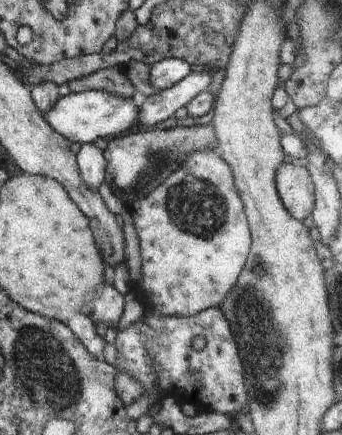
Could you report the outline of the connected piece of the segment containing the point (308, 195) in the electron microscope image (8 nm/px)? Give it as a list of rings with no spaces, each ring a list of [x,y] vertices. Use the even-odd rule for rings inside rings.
[[[282,163],[276,172],[276,189],[289,215],[305,220],[314,209],[314,193],[306,167]]]

